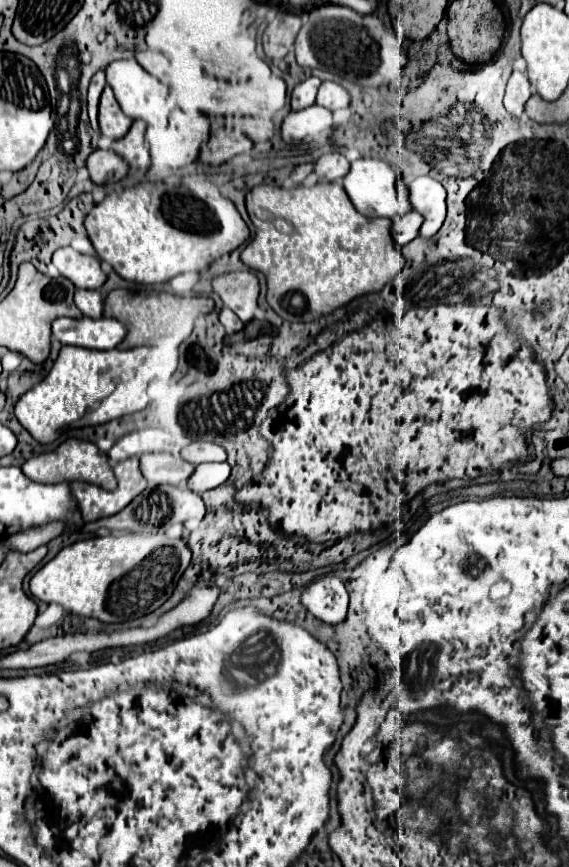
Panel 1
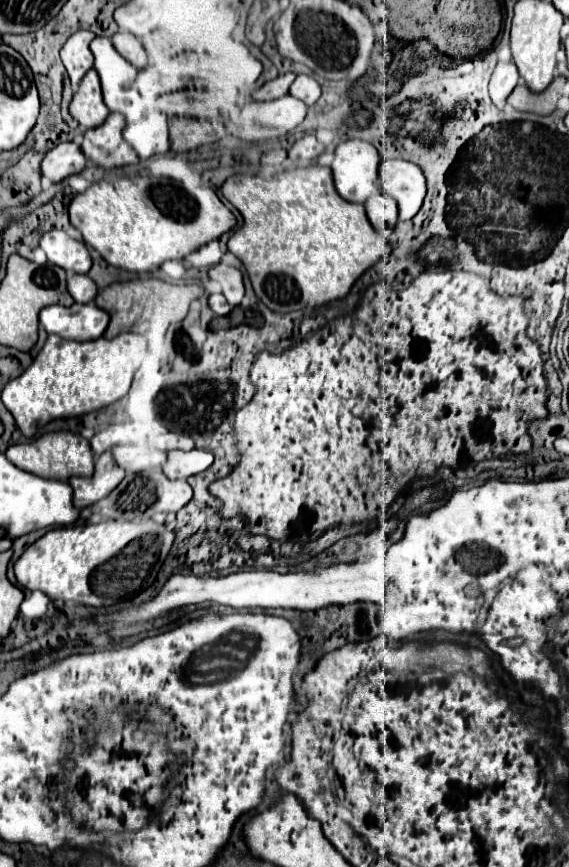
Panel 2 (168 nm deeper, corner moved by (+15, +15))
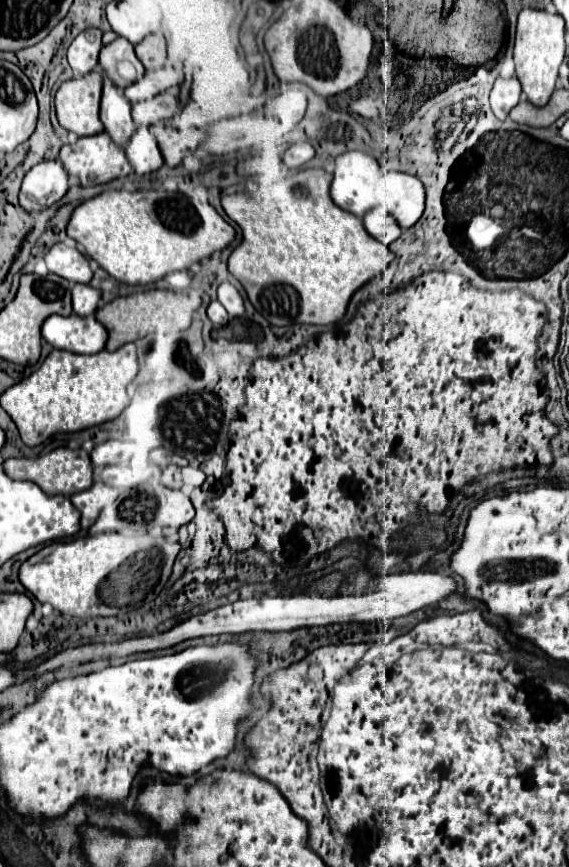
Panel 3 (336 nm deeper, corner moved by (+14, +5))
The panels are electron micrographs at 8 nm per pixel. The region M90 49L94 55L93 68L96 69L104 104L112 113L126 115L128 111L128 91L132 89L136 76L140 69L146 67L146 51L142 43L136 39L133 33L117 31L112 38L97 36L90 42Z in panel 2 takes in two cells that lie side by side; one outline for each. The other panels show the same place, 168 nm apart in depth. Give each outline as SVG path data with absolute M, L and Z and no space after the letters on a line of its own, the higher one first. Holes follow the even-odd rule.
M119 30L112 35L111 43L116 48L116 52L120 53L120 56L124 57L125 60L128 60L133 68L140 71L140 69L146 67L146 51L133 33Z
M94 37L89 46L94 55L93 68L99 75L104 104L112 113L126 115L130 103L128 91L136 81L138 70L116 52L111 38Z

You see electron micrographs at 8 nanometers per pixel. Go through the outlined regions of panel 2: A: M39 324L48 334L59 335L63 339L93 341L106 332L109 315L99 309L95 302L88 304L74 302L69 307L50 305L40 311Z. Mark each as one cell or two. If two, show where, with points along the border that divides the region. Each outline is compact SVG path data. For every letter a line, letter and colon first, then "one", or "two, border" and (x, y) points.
A: one

